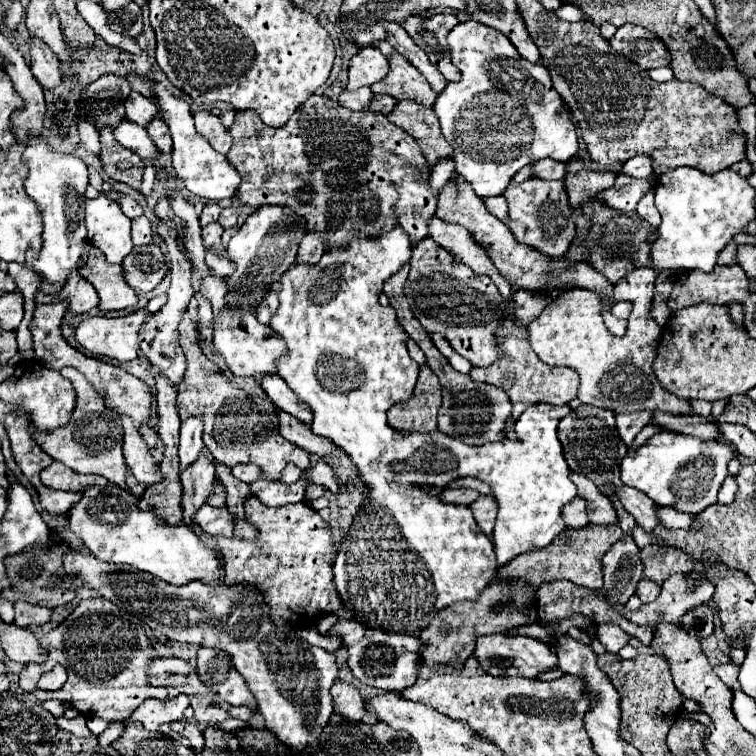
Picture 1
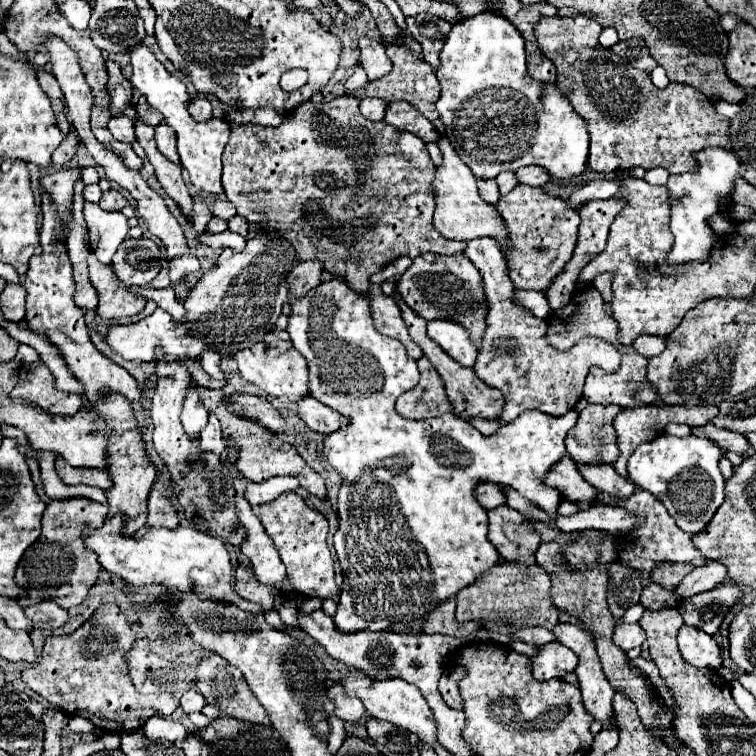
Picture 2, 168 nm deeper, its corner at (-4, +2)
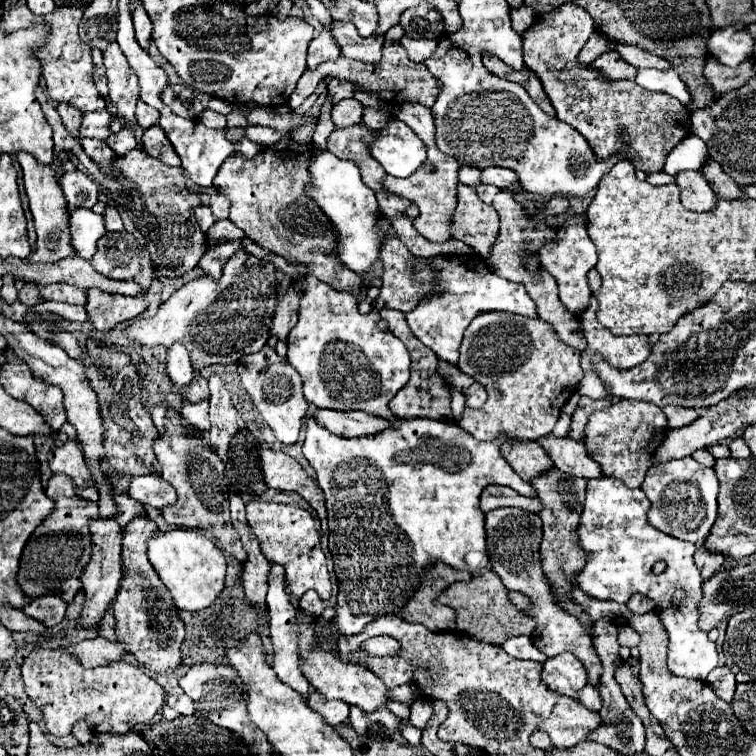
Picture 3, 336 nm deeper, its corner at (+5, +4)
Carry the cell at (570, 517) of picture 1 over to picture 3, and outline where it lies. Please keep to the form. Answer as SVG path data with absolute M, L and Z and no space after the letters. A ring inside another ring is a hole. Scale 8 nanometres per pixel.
M503 485L485 487L483 493L481 493L481 509L487 513L487 511L493 511L493 509L501 509L501 507L519 507L519 509L537 513L539 507L543 507L543 505L539 503L537 497L535 499L523 497L511 487L503 487Z

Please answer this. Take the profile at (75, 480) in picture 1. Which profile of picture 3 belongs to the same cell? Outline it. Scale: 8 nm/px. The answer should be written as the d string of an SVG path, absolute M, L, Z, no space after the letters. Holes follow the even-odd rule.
M69 439L61 447L51 449L49 451L49 465L51 465L53 473L69 475L75 481L75 485L79 485L79 487L93 485L91 473L85 465L83 451L79 447L79 441L75 441L75 439Z

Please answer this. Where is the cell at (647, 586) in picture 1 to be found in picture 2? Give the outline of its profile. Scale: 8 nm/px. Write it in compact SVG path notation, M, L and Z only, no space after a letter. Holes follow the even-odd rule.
M648 583L642 589L640 603L644 605L644 609L664 609L664 607L678 607L680 605L676 593L660 587L658 583Z

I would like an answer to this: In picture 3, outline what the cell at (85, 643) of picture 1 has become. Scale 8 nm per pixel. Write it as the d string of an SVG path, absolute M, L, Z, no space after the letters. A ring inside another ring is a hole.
M35 647L21 665L21 675L25 693L41 709L47 731L53 735L71 733L73 723L79 719L83 719L93 733L129 733L135 725L149 723L161 711L165 699L159 683L126 661L87 669L75 655L67 655L63 649Z

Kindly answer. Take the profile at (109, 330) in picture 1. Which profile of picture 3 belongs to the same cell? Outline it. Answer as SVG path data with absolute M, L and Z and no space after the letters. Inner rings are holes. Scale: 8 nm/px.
M237 251L231 261L225 263L223 275L219 279L211 279L211 275L201 275L191 279L179 291L175 291L165 303L159 305L159 311L151 319L135 319L127 329L127 337L137 341L143 347L171 347L171 343L181 341L191 355L193 369L203 369L213 363L237 363L243 355L259 351L267 339L273 321L273 313L277 307L277 279L275 267L271 261L263 261L247 251Z

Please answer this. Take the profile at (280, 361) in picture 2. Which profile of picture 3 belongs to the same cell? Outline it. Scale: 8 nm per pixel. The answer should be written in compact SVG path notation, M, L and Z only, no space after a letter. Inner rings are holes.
M265 345L263 351L257 351L255 355L245 355L245 359L239 359L237 373L241 377L243 387L251 395L255 407L263 415L265 423L275 431L277 439L285 445L295 443L301 429L301 421L309 409L309 403L303 397L303 381L299 373L291 367L287 357L277 355L277 351L271 345Z

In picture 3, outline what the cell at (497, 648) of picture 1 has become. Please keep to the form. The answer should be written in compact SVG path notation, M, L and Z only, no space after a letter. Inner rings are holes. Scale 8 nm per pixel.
M563 653L549 657L543 663L541 679L549 689L559 691L567 697L577 697L577 691L587 683L587 673L583 663L575 655Z

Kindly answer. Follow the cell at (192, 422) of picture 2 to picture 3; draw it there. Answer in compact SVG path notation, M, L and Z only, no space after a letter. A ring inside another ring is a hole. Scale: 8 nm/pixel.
M175 343L173 347L167 349L167 373L177 391L183 391L183 387L189 387L193 381L193 367L189 361L189 353L181 343Z

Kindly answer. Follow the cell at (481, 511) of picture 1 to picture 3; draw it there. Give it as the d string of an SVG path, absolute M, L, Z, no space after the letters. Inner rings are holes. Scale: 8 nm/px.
M497 509L489 511L485 515L485 531L487 531L487 553L493 571L501 577L503 585L507 589L521 591L533 601L533 607L527 609L525 613L535 617L537 629L531 635L531 641L535 647L539 647L547 657L559 655L561 649L573 653L587 669L587 681L593 687L599 687L599 675L603 673L599 655L593 649L593 639L591 635L581 627L581 623L565 613L557 603L555 597L551 595L551 587L547 579L543 579L543 569L539 563L539 545L541 545L541 519L537 513L523 511L523 509Z

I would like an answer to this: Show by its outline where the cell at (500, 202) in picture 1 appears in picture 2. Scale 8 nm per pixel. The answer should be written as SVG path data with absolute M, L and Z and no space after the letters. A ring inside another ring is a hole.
M478 179L478 191L480 191L480 197L490 205L496 205L496 201L500 199L498 185L494 179Z

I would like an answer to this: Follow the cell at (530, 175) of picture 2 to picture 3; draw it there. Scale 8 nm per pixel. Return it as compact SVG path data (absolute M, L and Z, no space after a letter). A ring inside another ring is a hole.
M487 167L487 169L483 169L481 183L489 183L489 185L495 185L499 189L509 189L513 185L519 185L519 179L517 179L515 171L511 171L511 169Z

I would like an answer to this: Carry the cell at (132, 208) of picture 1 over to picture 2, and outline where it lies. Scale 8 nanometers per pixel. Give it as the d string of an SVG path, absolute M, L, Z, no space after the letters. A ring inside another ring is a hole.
M110 189L110 191L106 191L106 193L102 195L102 199L100 199L98 205L100 205L102 209L106 209L106 211L120 211L124 205L128 205L128 201L122 197L120 191Z

